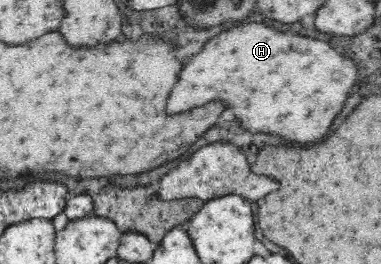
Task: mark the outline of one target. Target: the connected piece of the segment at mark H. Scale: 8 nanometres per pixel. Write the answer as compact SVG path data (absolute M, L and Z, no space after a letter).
M250 22L226 30L216 38L212 38L206 44L206 48L184 66L178 84L170 94L168 114L184 112L194 106L202 106L210 100L224 100L234 110L242 126L252 134L268 132L268 134L278 134L290 142L310 142L326 136L326 130L334 122L336 114L344 108L344 102L356 78L358 78L356 66L348 60L348 56L338 54L328 42L290 34L290 32L280 32L266 24Z

